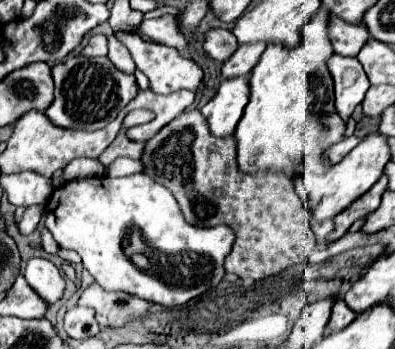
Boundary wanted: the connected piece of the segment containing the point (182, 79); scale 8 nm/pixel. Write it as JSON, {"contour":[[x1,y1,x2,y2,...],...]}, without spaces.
{"contour":[[117,34,117,38,127,46,131,52,137,70,141,70,149,78,149,88,155,94,171,94,177,90,191,90,195,92,203,80,203,70,193,62,183,58,175,48,165,46,165,44,153,44,153,42,143,42,137,34]]}

